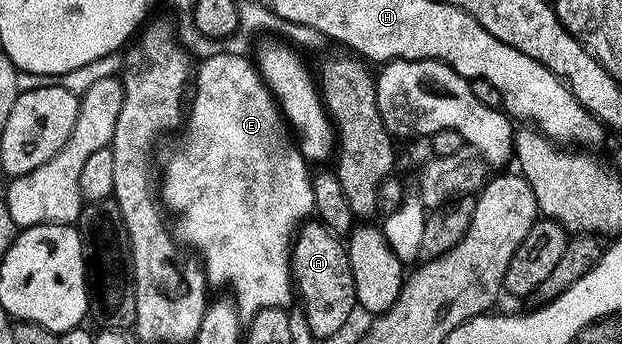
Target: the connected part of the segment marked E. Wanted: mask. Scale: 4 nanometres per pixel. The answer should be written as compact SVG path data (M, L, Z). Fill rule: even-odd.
M215 54L200 66L198 63L193 92L194 88L179 151L163 170L161 202L175 213L174 237L203 257L206 281L212 287L231 286L235 309L250 320L261 309L286 307L292 301L291 248L297 227L310 219L315 209L312 175L307 174L309 163L293 141L263 75L252 63L250 66L239 54Z

